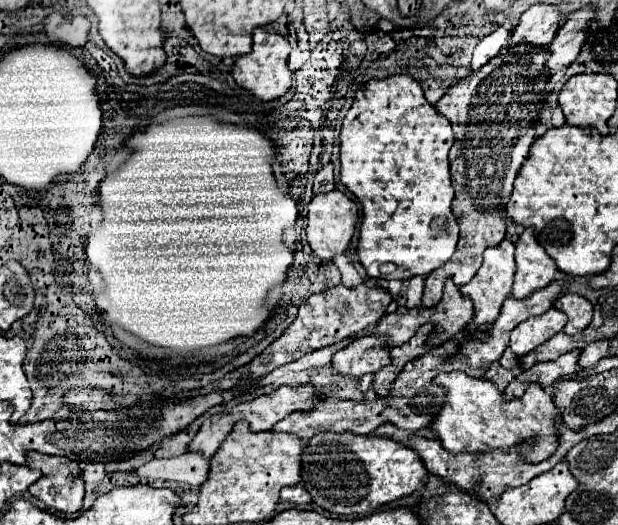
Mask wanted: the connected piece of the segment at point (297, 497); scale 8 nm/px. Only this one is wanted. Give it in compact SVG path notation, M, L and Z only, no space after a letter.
M294 485L294 487L284 487L282 489L282 501L290 501L290 503L310 503L312 497L310 497L310 493L302 485Z

